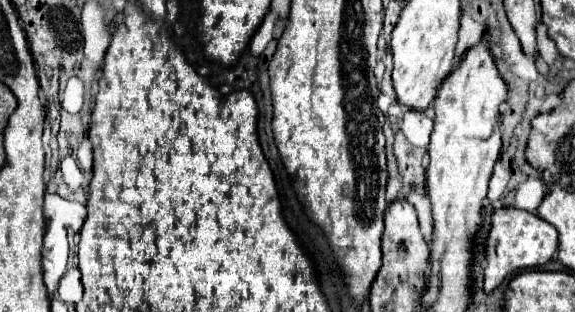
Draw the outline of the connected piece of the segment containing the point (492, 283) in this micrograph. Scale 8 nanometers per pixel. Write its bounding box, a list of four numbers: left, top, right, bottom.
[485,208,559,292]

